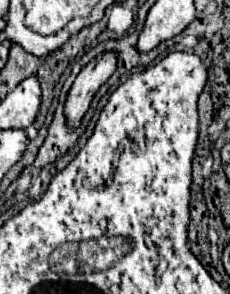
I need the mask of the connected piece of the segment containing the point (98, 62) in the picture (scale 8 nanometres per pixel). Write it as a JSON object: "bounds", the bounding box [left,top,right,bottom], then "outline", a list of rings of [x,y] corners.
{"bounds":[63,52,117,128],"outline":[[[107,52],[107,54],[99,54],[97,58],[93,58],[79,72],[79,76],[75,78],[69,90],[65,110],[63,110],[63,114],[67,116],[67,124],[71,124],[71,128],[79,128],[81,118],[89,110],[89,104],[95,92],[101,88],[101,84],[109,80],[109,76],[115,72],[115,66],[117,66],[115,54]]]}

